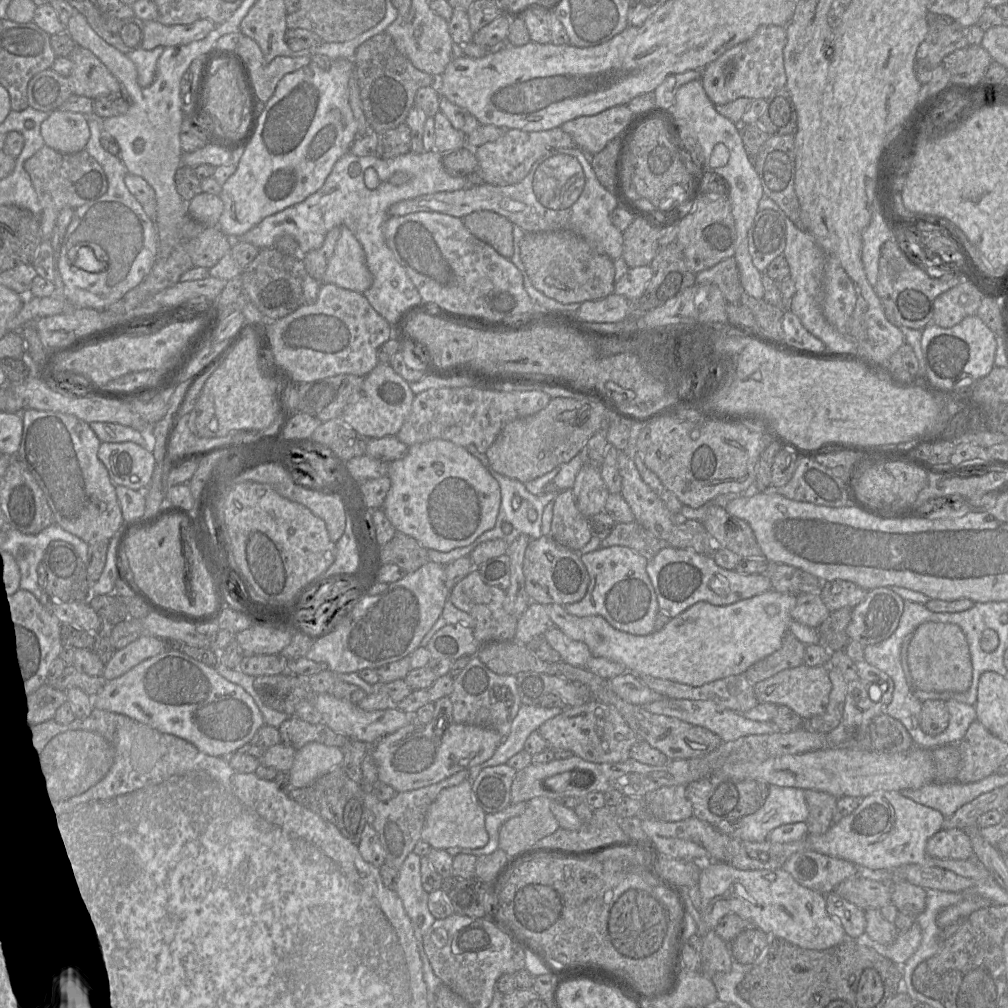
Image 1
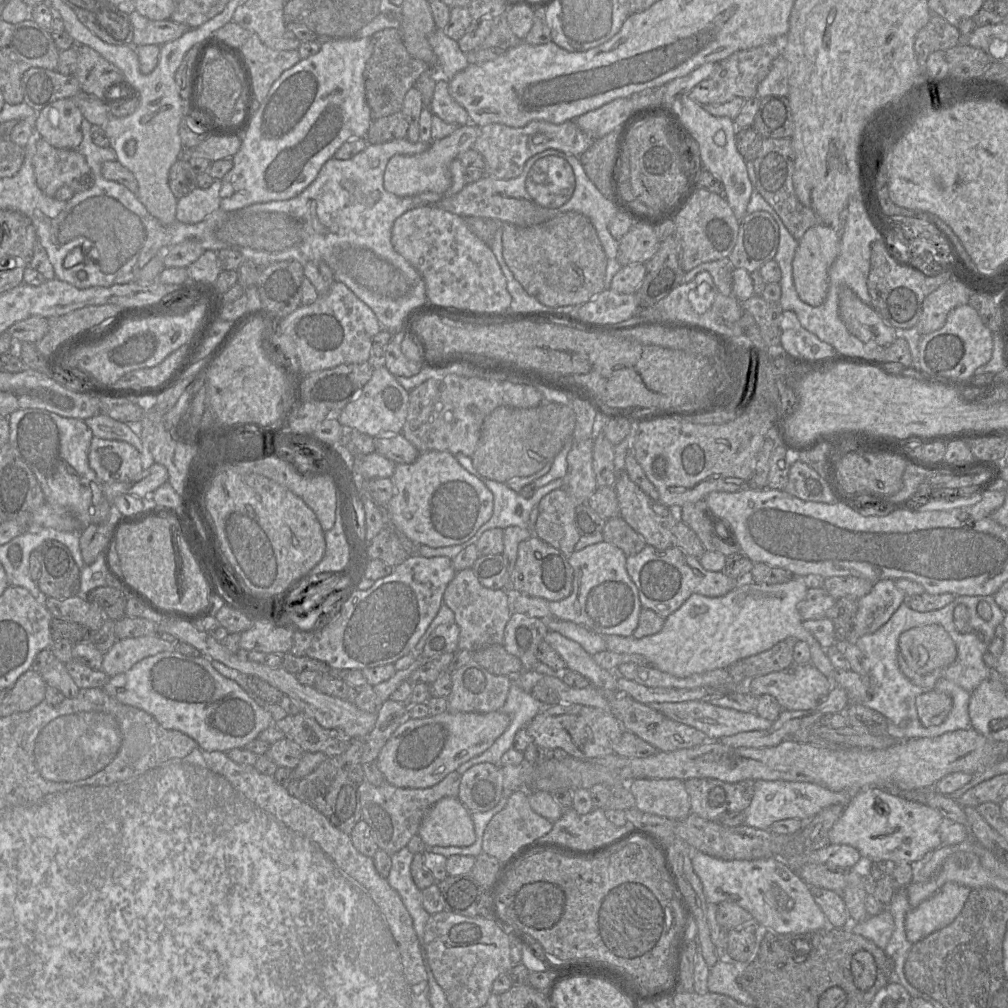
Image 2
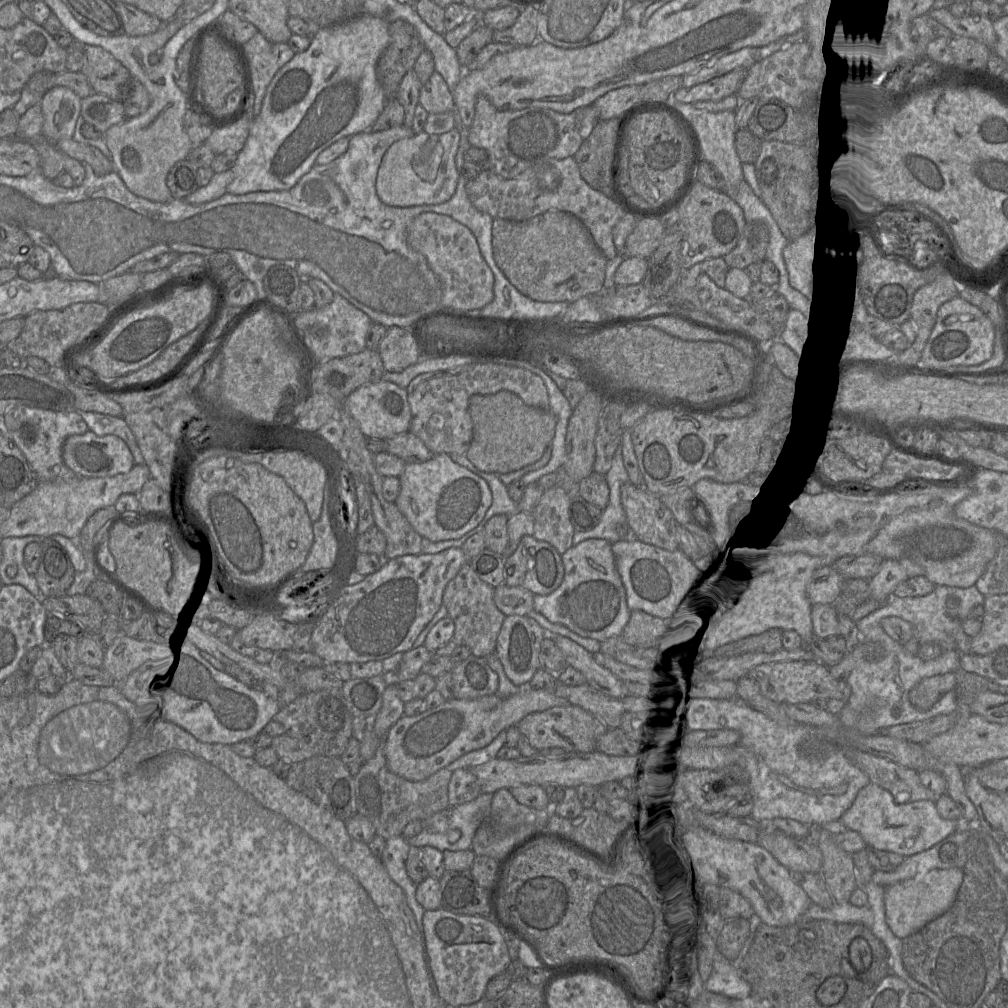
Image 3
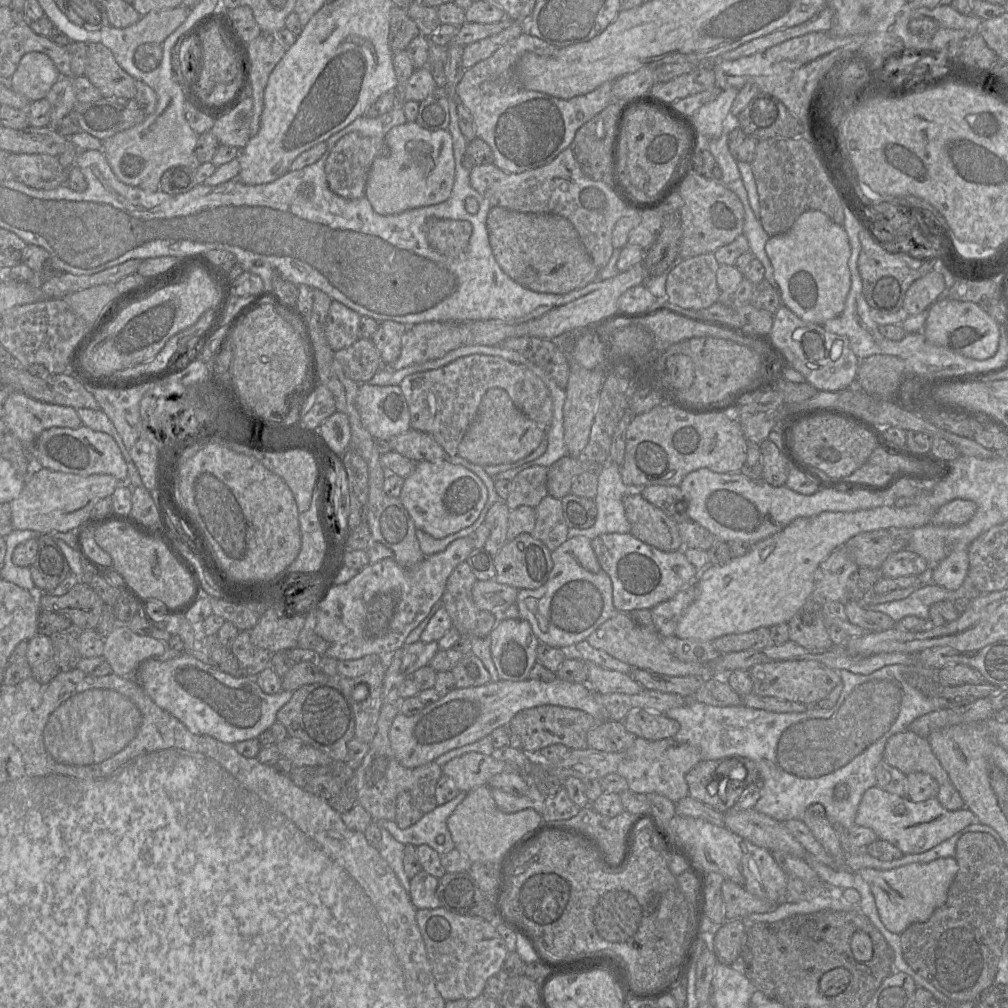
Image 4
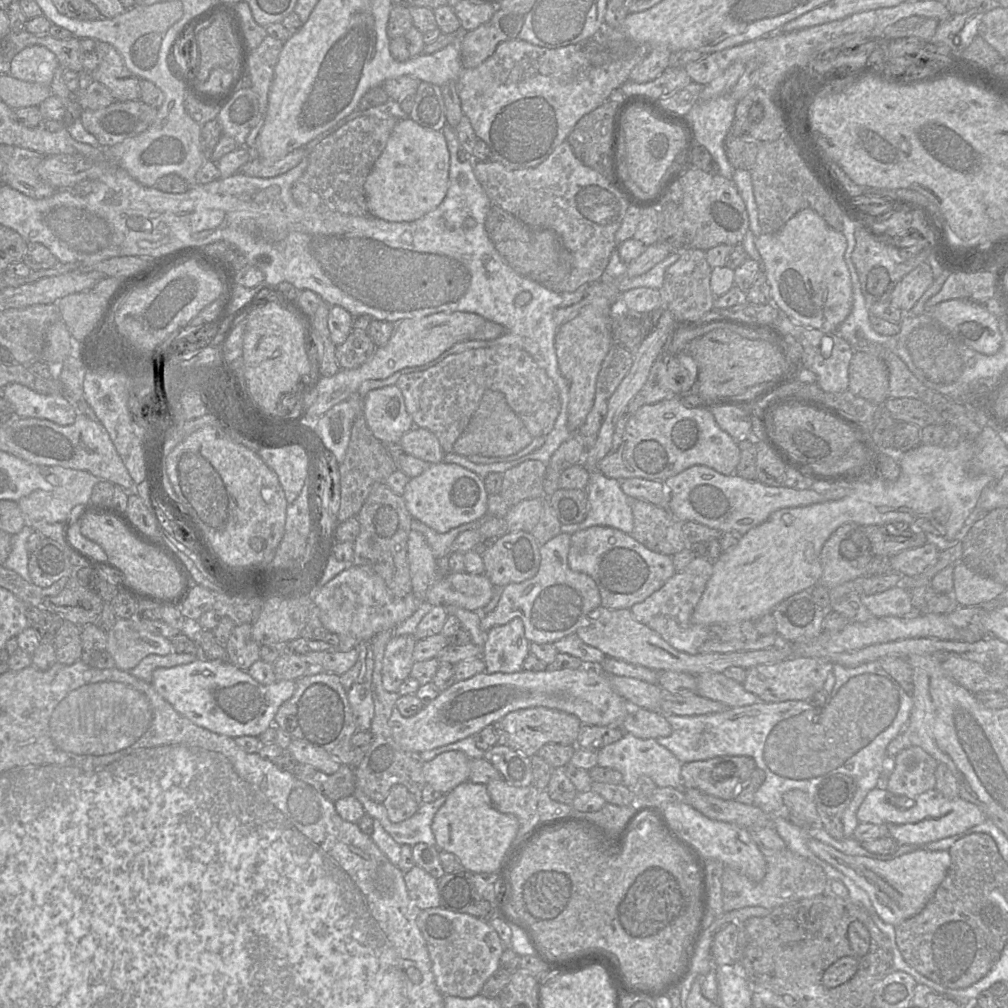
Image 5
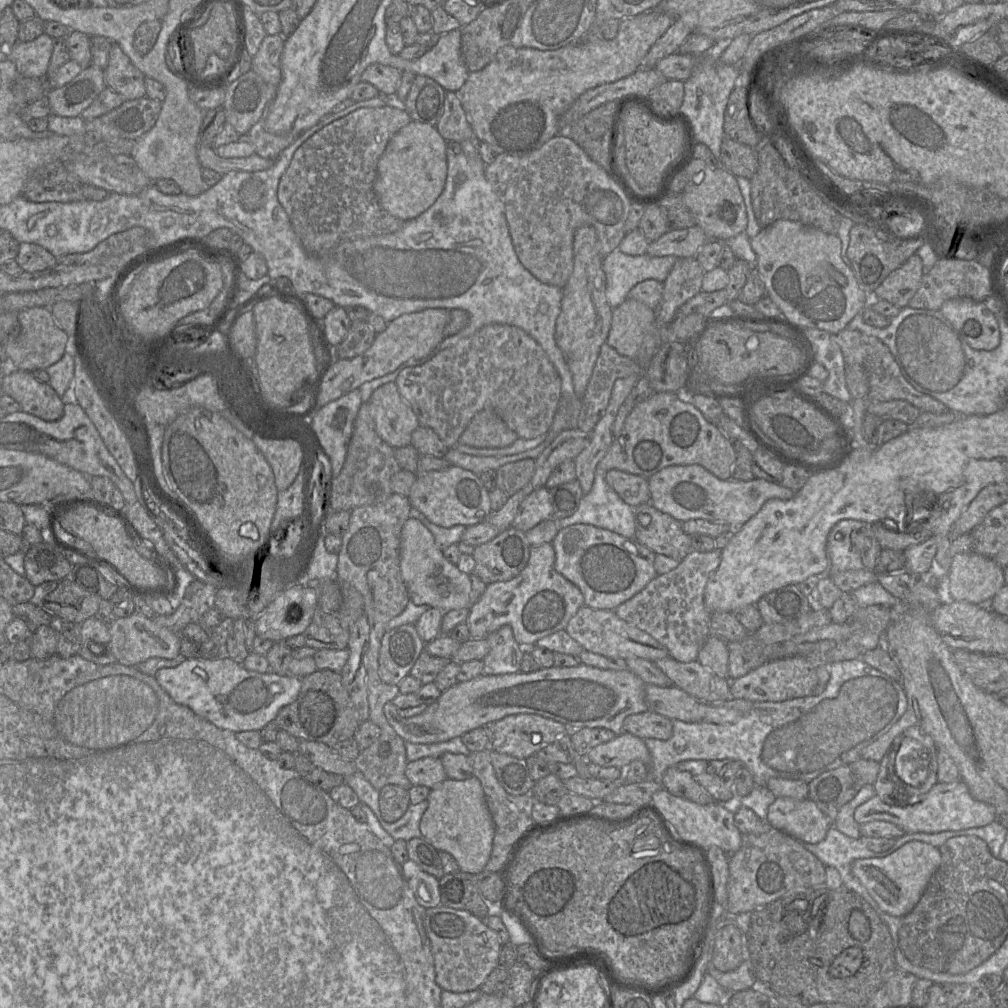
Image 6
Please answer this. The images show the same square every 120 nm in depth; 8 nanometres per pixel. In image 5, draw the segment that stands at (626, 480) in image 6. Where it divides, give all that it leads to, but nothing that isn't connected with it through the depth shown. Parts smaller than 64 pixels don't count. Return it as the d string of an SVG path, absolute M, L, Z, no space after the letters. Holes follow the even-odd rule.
M642 478L617 479L630 499L641 499L669 510L670 492L664 482Z

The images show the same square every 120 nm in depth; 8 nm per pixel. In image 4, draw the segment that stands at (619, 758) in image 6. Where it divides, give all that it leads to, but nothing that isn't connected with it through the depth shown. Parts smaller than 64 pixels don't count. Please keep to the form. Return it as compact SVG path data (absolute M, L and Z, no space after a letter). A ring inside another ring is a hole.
M636 737L633 744L623 751L616 773L626 779L632 792L657 793L676 803L689 795L685 775L700 761L700 750L690 744L679 743L673 738L650 741Z

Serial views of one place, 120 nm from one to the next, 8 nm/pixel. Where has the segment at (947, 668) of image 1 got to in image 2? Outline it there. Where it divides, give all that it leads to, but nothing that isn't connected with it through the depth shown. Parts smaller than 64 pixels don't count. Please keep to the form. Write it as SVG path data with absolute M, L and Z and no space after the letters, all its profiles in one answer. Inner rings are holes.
M924 624L902 632L898 647L912 670L927 674L951 665L957 648L948 632L939 624Z

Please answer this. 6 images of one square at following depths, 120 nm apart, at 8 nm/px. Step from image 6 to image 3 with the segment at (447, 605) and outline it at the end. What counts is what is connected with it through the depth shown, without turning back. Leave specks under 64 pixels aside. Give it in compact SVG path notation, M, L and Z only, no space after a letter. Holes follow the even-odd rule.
M502 584L494 588L494 602L505 615L527 616L533 611L534 594L522 587Z

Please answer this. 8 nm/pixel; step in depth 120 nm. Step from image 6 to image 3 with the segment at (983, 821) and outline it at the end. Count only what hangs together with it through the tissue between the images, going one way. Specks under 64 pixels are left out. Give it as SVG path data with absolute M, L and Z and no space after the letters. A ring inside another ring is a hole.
M869 783L858 793L852 806L843 814L839 829L858 832L868 848L897 853L904 857L926 851L959 830L962 823L942 818L934 801L921 800L899 804L887 790Z

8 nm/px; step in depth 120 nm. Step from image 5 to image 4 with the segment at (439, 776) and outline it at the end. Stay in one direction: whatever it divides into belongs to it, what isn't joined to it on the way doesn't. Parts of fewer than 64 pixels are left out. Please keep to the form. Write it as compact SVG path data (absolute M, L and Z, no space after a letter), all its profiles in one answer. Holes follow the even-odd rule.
M477 752L453 758L442 767L443 775L450 777L460 792L487 785L493 776L507 771L516 771L516 766Z

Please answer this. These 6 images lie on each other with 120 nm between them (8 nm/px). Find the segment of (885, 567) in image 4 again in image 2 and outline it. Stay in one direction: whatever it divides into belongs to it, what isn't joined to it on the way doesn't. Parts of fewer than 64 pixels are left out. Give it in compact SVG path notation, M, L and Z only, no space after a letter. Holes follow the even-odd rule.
M892 579L874 583L870 592L858 600L853 628L859 634L874 633L881 628L905 600L905 593Z

